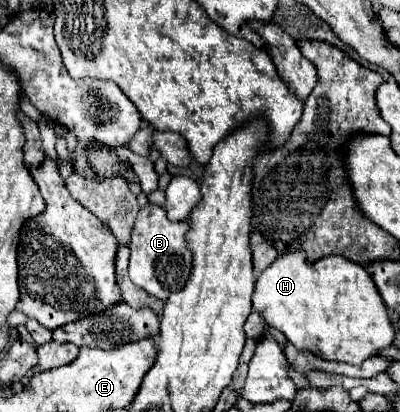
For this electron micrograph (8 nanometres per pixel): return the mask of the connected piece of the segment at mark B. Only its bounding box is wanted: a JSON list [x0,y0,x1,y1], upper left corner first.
[130,205,192,301]

